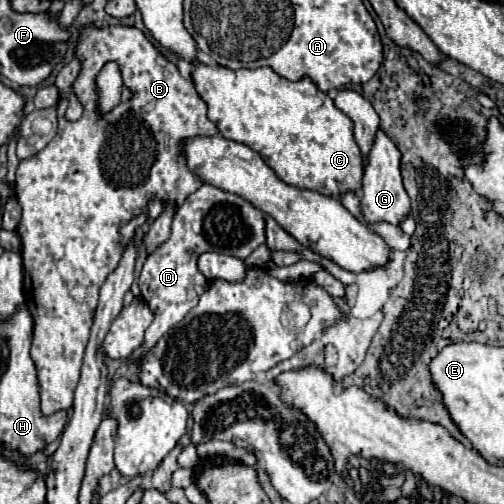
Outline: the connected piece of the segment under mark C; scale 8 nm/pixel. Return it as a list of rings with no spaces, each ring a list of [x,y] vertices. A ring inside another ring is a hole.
[[[204,63],[192,65],[192,81],[198,91],[198,95],[208,105],[208,117],[216,123],[222,137],[238,141],[260,153],[260,157],[266,161],[274,173],[286,181],[288,185],[318,191],[322,195],[338,197],[344,191],[356,191],[362,185],[362,157],[360,149],[352,135],[352,121],[342,113],[334,101],[320,91],[314,81],[308,77],[302,77],[300,81],[286,81],[270,67],[260,69],[238,69],[232,71],[228,67],[212,67]]]

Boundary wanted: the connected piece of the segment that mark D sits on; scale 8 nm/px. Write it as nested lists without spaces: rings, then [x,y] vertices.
[[[204,183],[196,193],[188,195],[182,207],[176,209],[172,221],[172,235],[170,239],[154,251],[140,273],[140,291],[142,299],[154,313],[152,325],[146,329],[144,343],[130,355],[130,361],[138,363],[140,357],[156,345],[156,341],[176,323],[184,319],[184,315],[196,307],[198,297],[206,291],[208,279],[198,269],[198,257],[202,253],[222,253],[222,255],[236,255],[246,259],[260,243],[264,235],[264,213],[252,207],[246,199],[236,193],[220,191],[214,185]]]

